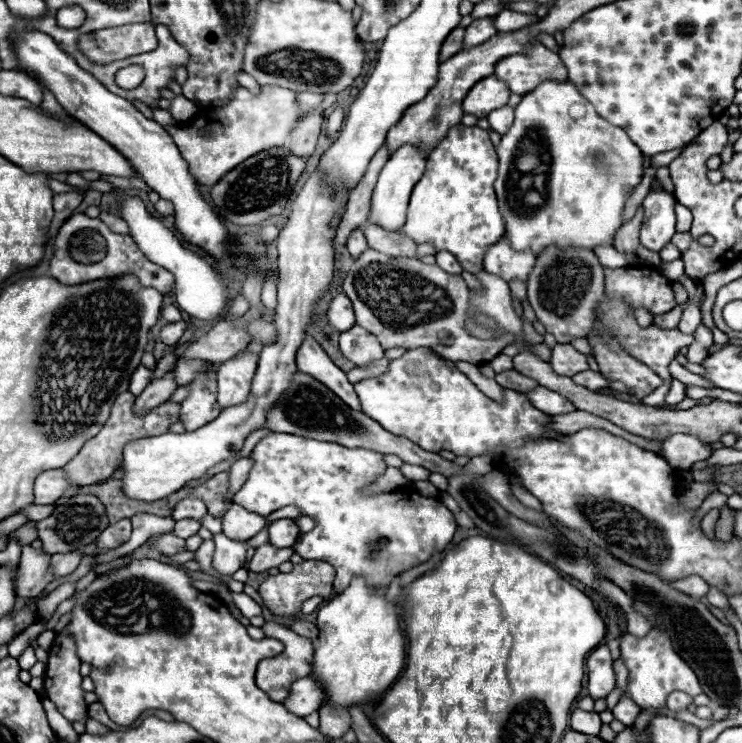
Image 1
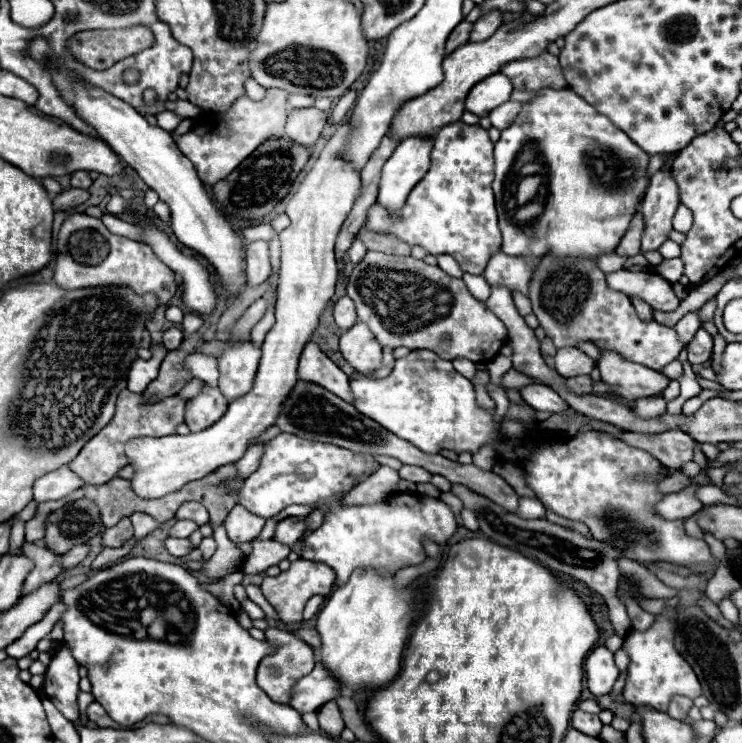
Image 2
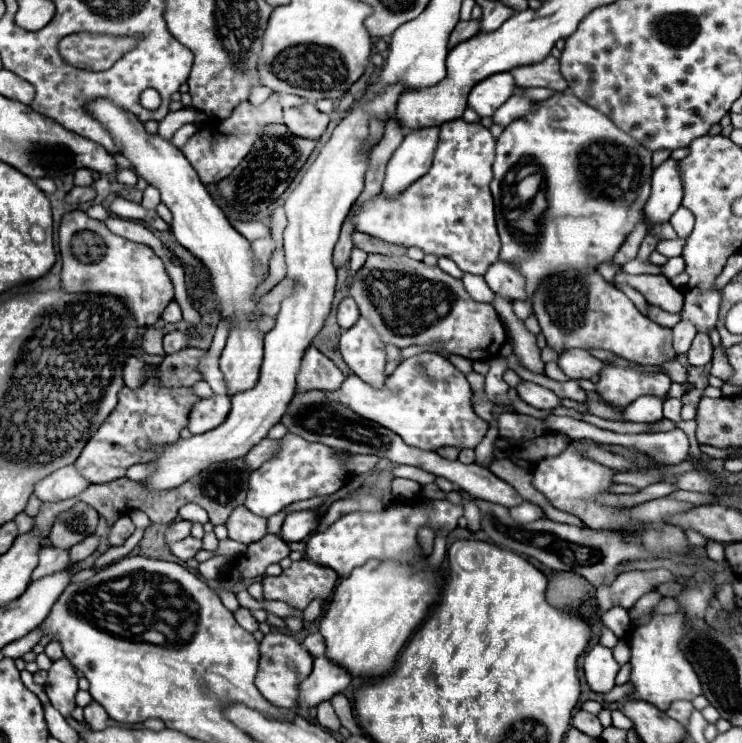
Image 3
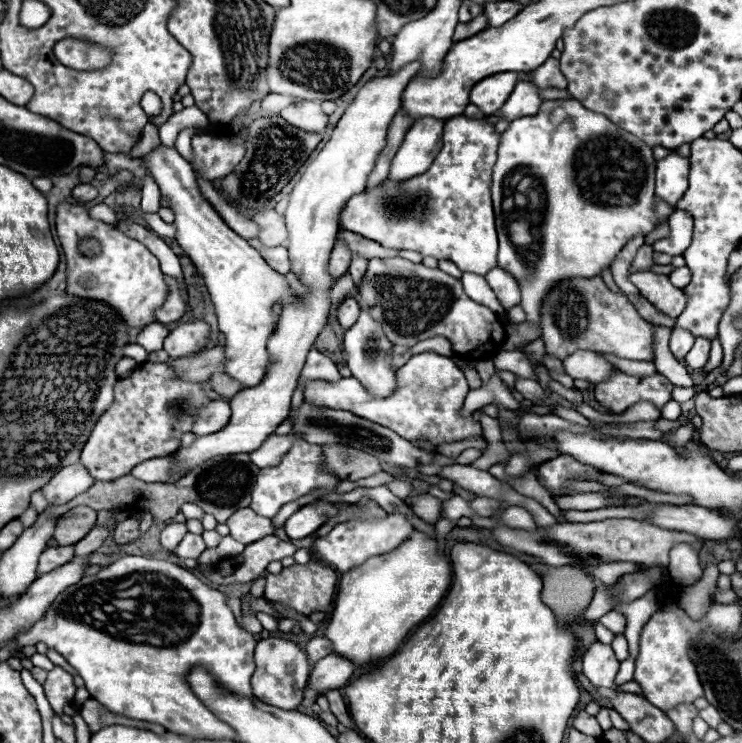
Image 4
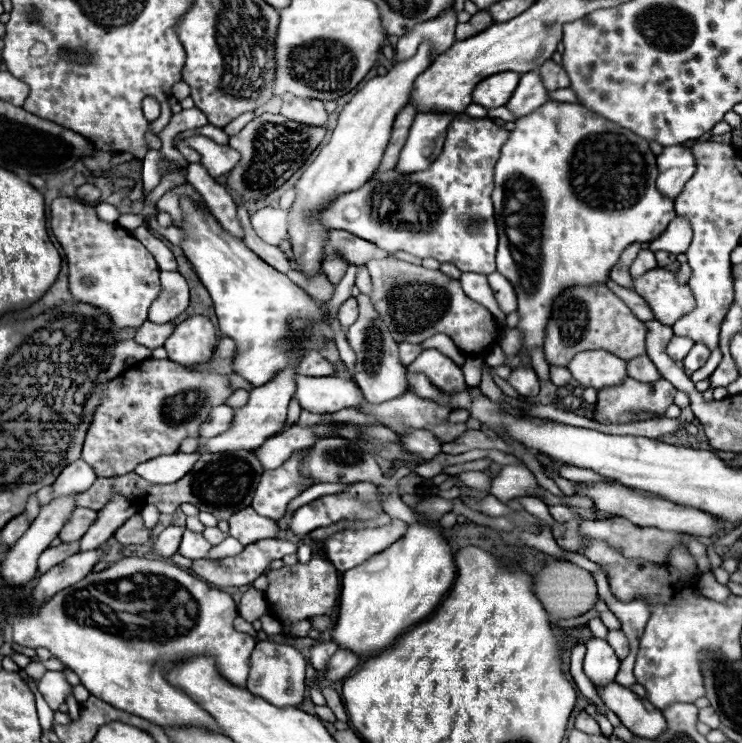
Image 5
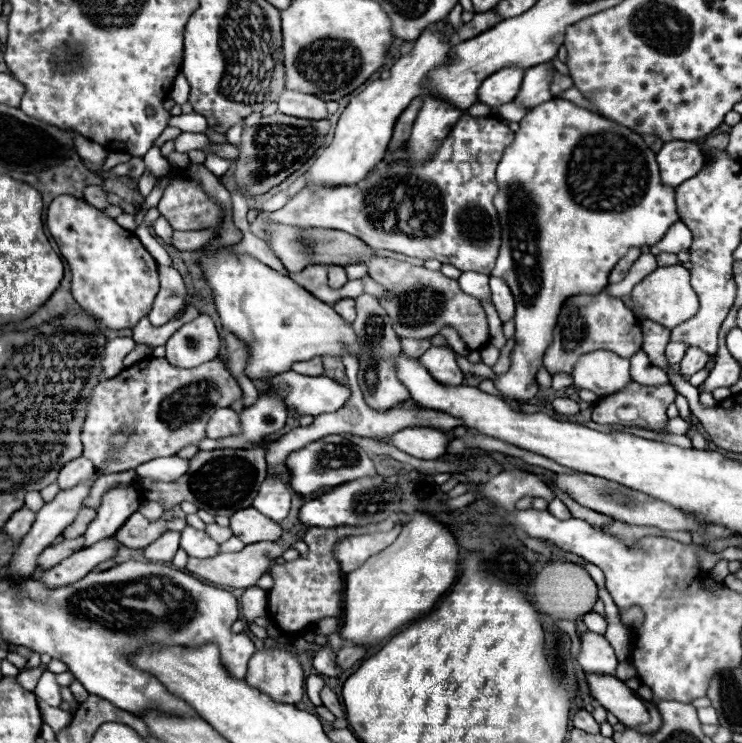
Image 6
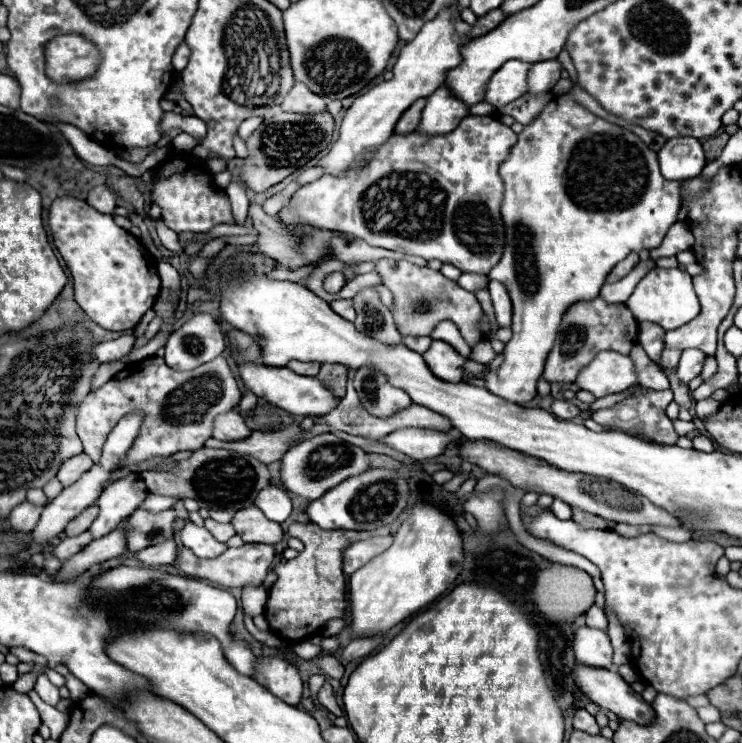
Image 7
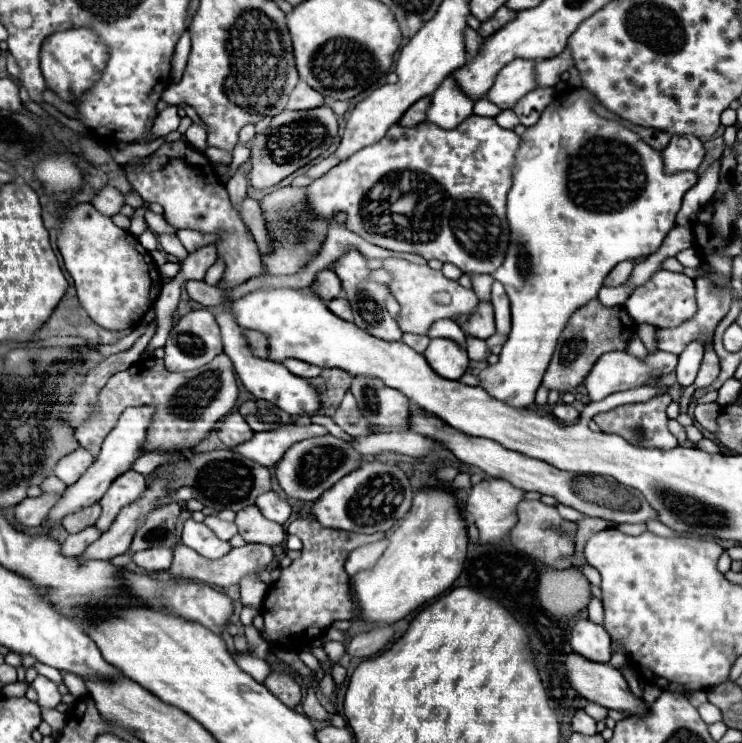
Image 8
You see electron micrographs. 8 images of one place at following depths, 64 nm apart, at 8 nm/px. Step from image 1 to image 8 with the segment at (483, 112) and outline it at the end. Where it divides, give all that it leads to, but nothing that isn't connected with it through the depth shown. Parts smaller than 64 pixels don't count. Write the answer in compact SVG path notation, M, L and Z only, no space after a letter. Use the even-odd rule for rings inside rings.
M514 60L500 70L494 86L488 90L488 100L506 110L514 108L522 96L536 88L536 62Z

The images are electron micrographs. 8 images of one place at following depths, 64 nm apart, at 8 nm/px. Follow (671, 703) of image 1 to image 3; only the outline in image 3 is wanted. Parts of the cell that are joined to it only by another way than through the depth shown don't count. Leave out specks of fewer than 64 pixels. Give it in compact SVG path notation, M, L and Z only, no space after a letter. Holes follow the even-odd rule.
M680 700L670 706L670 718L678 720L682 726L688 726L688 718L692 712L694 712L694 706L688 700Z

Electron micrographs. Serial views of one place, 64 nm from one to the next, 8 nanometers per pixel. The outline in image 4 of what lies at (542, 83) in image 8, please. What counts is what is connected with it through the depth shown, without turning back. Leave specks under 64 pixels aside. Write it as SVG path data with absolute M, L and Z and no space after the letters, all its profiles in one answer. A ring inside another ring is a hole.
M526 78L518 80L514 92L506 100L506 104L502 106L504 120L512 122L516 118L522 118L524 114L536 114L536 110L540 108L540 102L544 102L540 98L540 88Z

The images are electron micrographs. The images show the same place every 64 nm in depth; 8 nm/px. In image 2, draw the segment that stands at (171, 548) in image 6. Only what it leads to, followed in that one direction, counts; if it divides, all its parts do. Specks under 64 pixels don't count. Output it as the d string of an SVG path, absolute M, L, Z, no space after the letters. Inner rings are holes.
M178 520L178 522L170 528L168 536L170 536L170 538L188 538L196 528L198 528L198 524L194 524L192 520Z

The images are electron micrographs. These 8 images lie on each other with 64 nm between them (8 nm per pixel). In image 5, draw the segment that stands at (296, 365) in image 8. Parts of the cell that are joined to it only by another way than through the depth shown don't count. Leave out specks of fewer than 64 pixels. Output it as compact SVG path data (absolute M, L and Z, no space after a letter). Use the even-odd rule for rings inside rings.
M312 352L298 364L296 372L304 376L330 376L332 364L328 364L318 352Z

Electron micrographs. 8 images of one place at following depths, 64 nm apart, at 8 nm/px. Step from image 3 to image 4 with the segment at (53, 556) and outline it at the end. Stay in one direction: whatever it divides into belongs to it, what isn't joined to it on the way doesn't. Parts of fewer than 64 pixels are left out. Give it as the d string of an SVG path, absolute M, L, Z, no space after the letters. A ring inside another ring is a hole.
M56 546L56 548L46 548L40 554L40 562L38 562L38 574L46 574L62 564L66 564L72 558L72 546Z

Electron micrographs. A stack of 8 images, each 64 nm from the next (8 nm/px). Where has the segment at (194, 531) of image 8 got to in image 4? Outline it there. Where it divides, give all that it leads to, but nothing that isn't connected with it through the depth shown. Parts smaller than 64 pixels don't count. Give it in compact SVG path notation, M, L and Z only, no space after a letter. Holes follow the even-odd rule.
M188 532L186 538L176 546L174 554L180 556L180 558L194 558L194 560L198 560L198 556L200 556L204 550L206 550L206 544L204 544L202 536Z

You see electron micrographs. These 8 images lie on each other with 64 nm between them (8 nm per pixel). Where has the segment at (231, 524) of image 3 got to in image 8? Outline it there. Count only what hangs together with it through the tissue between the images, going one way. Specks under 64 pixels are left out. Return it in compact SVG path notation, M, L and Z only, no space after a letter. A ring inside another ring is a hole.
M248 506L236 516L238 534L248 542L278 546L284 542L284 526L272 520L266 520L256 506Z

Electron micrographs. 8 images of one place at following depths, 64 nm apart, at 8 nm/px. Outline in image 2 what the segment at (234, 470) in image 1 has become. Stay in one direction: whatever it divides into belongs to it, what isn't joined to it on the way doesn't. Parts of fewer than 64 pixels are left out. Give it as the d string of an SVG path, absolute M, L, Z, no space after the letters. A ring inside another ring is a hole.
M258 442L258 444L254 444L254 446L250 446L250 448L246 450L246 454L242 456L242 460L236 462L238 474L240 474L242 478L248 478L248 474L256 472L256 466L260 466L260 454L262 454L262 452L264 452L264 442Z

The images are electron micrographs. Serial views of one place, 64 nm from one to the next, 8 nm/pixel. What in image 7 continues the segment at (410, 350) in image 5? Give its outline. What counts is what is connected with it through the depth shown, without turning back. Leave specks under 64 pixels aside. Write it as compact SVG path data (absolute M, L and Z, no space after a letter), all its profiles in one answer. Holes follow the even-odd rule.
M404 336L404 340L402 340L404 346L408 346L410 350L414 350L418 354L424 354L430 348L430 342L432 342L430 336Z

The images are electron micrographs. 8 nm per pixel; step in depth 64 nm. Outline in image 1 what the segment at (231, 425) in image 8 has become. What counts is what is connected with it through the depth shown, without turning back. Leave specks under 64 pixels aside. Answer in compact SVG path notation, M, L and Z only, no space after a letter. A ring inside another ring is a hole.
M212 364L212 374L200 374L190 382L190 396L182 402L180 408L180 422L186 426L186 430L206 426L222 412L216 392L216 368L218 366Z

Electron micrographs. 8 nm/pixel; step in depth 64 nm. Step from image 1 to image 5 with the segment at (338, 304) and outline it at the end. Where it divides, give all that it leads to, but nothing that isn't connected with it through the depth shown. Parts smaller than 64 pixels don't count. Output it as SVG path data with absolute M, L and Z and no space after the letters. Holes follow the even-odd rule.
M348 298L340 308L338 308L338 320L344 328L352 326L358 318L358 304L356 304L356 298Z

